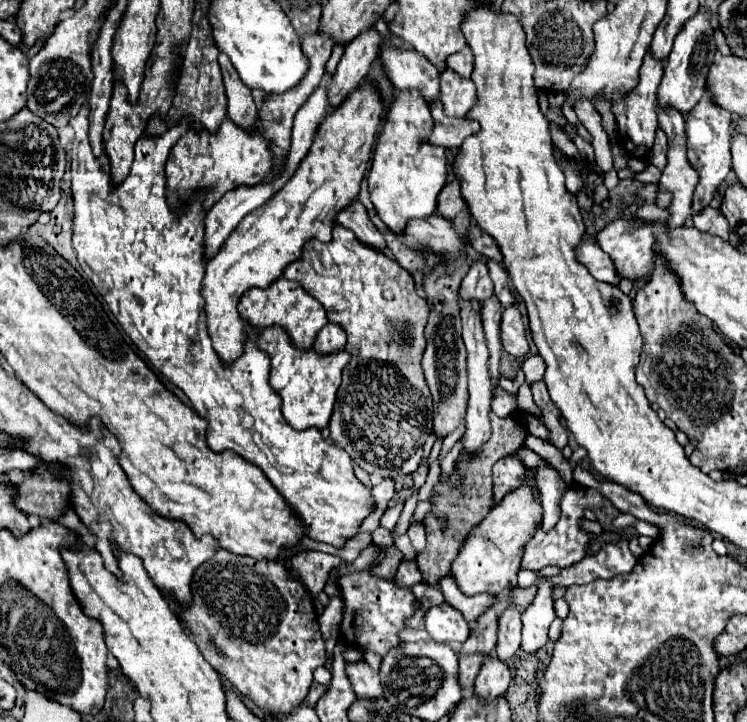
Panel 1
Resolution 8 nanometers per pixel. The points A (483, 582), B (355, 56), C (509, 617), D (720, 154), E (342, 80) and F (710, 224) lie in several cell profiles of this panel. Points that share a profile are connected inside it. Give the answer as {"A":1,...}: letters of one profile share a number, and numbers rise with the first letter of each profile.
{"A":1,"B":2,"C":3,"D":4,"E":2,"F":5}

